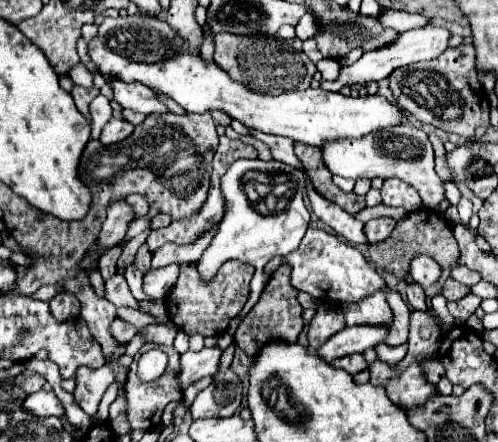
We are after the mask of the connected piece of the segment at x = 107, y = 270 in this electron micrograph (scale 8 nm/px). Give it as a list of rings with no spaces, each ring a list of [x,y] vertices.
[[[115,246],[115,248],[111,248],[107,254],[103,254],[99,258],[99,272],[101,272],[101,276],[105,280],[115,274],[115,270],[117,270],[117,258],[121,256],[121,250],[123,250],[121,246]]]

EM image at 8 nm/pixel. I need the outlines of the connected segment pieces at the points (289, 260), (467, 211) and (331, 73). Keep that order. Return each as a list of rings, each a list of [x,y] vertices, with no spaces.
[[[307,228],[301,244],[297,246],[297,250],[283,258],[283,264],[291,268],[291,286],[295,290],[307,292],[315,300],[325,300],[331,304],[355,304],[365,296],[387,288],[385,280],[357,248],[341,242],[337,236],[327,234],[319,228]]]
[[[461,197],[460,202],[457,205],[458,213],[460,215],[461,223],[467,225],[473,214],[473,204],[469,198]]]
[[[323,58],[317,62],[317,70],[323,74],[325,80],[335,80],[339,76],[339,64],[333,58]]]

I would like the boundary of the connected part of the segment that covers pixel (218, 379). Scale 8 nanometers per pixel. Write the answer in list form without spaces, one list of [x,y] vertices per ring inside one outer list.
[[[233,370],[219,372],[213,376],[211,386],[197,394],[191,404],[193,420],[199,418],[229,418],[241,406],[243,388],[241,380]]]

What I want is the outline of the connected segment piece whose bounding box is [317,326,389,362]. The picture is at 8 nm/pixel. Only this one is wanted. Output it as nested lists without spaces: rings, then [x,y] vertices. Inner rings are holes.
[[[355,326],[355,328],[343,328],[339,334],[331,336],[319,350],[317,356],[325,362],[331,362],[335,358],[343,358],[355,352],[363,352],[365,348],[377,346],[385,340],[389,328],[385,326]]]

